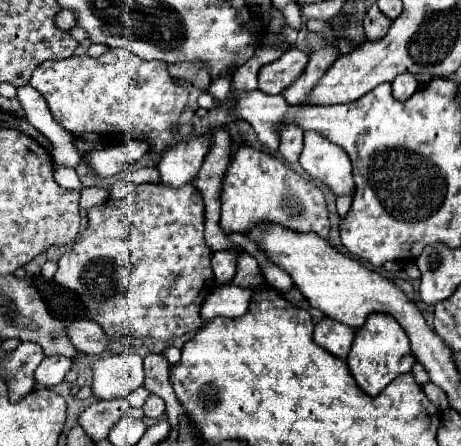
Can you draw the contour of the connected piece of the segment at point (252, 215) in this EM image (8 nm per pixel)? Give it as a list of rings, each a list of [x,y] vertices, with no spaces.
[[[247,143],[239,145],[239,149],[235,149],[231,155],[221,181],[219,203],[223,231],[245,233],[259,221],[271,221],[285,223],[285,227],[291,227],[295,231],[313,231],[325,239],[329,233],[327,207],[321,189],[313,181],[297,175],[275,155],[259,151]]]

